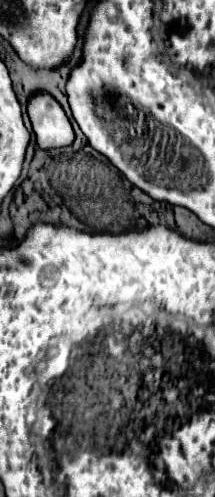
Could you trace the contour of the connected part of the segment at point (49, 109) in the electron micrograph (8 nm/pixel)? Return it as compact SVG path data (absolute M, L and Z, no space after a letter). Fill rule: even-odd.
M36 93L28 103L28 117L36 133L38 149L50 151L74 143L72 125L60 103L48 93Z

